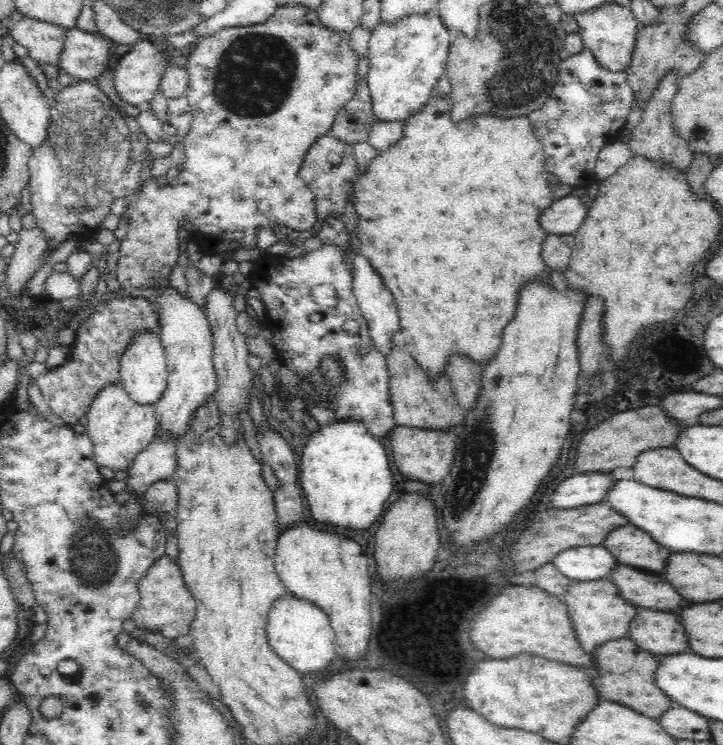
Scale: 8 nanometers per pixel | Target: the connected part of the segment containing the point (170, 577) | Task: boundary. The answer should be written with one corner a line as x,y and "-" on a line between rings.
164,554
154,560
146,574
138,581
140,600
131,614
137,629
159,632
162,636
175,640
189,632
194,620
196,602
185,585
179,564

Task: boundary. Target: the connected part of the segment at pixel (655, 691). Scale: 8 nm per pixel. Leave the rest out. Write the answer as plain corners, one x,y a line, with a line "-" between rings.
622,637
608,640
596,646
590,656
594,663
594,670
590,671
593,688
600,700
626,705
654,720
673,707
654,683
654,674
659,666
658,657
642,651
632,639

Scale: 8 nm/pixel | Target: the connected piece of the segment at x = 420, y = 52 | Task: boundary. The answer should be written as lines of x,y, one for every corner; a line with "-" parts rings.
436,11
412,12
394,22
378,22
372,28
366,81
377,120
406,120
432,98
433,88
445,74
451,41
452,36

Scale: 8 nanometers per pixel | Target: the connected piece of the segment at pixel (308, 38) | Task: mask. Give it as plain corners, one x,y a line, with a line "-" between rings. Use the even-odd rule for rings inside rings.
277,5
274,14
264,20
264,24
252,24
242,27
228,27
221,31
215,32
212,36
199,39
196,45
188,51
187,73
189,74
189,83
185,96
189,100
192,111
192,123
189,132
182,139
184,145
184,162
181,163
181,172
175,178
173,185
162,188
160,192
156,192
157,180
151,176
133,195
131,205
127,210
129,218
129,228
126,232
126,238
120,244
119,259
116,266
116,279
124,290
152,288
158,278
166,278
172,272
172,266
177,264
178,260
178,242
176,240
176,232
182,224
188,222
194,224
198,228
198,232
202,236
208,238
200,238
206,242
200,242
202,252
204,254
220,254
218,258
221,262
232,259
233,255
239,250
253,250
256,246
256,230
258,228
273,228
284,225
294,231
308,231
314,226
316,218
316,199
312,188
306,185
306,182
299,177
299,171
304,160
308,148
312,146
314,140
320,136
324,136
330,132
334,119
338,111
348,102
357,91
358,74
356,66
358,66
359,55
350,48
350,35
348,32
333,30
326,28
321,23
318,11
314,8
295,5
-
148,202
158,202
156,206
166,206
166,208
150,208

